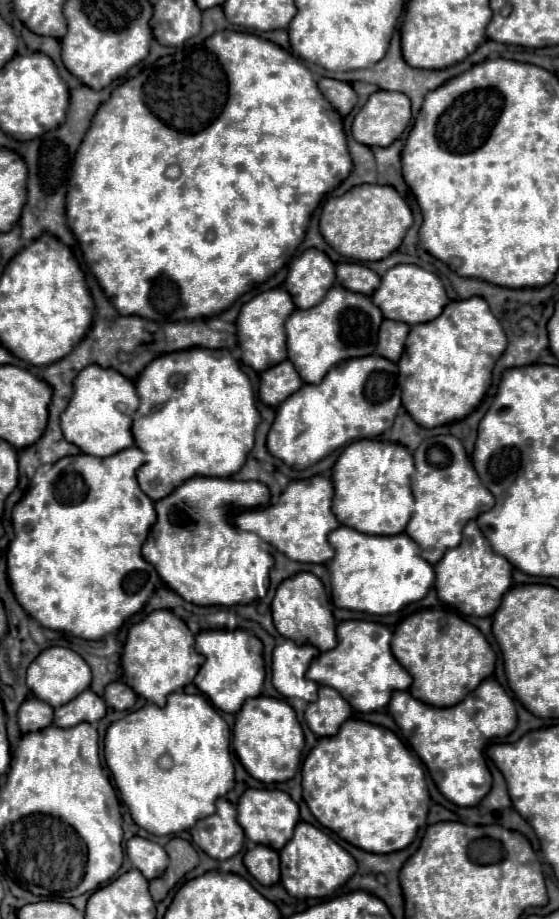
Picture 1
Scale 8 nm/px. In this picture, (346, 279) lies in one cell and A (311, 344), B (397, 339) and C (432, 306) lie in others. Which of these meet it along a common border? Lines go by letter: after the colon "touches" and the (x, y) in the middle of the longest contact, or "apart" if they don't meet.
A: touches (351, 290)
B: apart
C: touches (378, 286)

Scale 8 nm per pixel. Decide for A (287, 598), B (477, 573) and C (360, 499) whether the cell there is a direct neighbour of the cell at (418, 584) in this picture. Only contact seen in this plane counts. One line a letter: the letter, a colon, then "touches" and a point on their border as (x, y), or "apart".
A: touches (330, 598)
B: touches (434, 576)
C: touches (370, 534)

